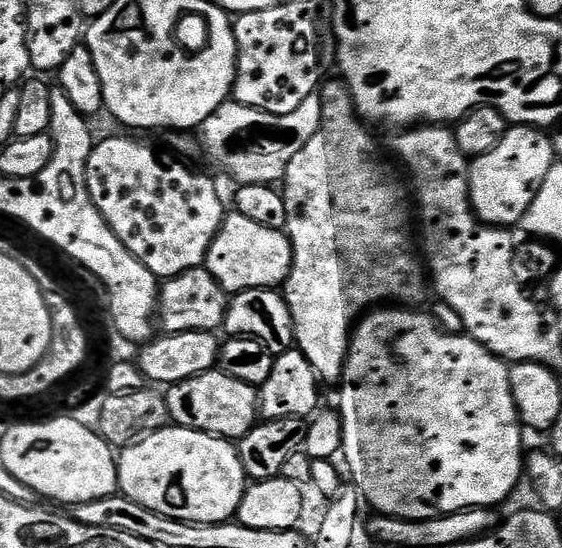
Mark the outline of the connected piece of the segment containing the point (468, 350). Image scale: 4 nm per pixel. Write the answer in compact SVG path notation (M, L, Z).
M379 306L368 311L354 325L351 344L347 348L347 361L343 366L343 379L338 385L339 406L337 413L343 424L343 444L341 456L347 459L351 471L349 480L359 490L359 495L375 507L376 513L396 516L402 520L428 520L438 516L448 516L466 508L494 509L519 484L519 476L524 475L525 449L523 450L524 429L521 427L519 411L509 386L510 367L498 356L494 356L485 346L481 346L472 336L442 332L440 321L434 315L427 316L423 310L412 310L407 306Z

